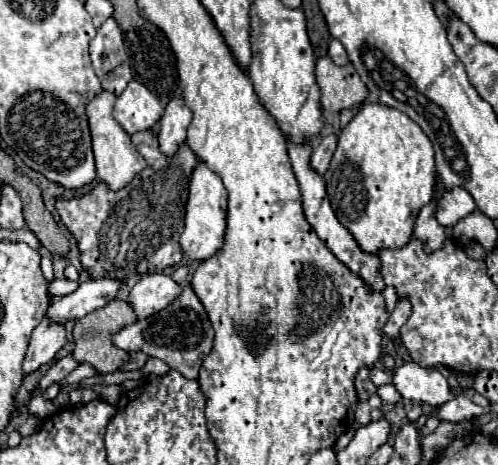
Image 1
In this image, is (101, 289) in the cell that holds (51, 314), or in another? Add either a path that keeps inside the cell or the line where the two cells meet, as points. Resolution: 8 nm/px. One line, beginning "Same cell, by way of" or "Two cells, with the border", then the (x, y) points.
Same cell, by way of (87, 294)

